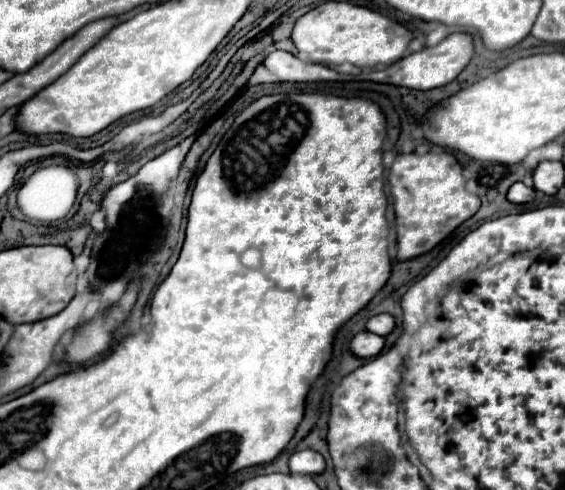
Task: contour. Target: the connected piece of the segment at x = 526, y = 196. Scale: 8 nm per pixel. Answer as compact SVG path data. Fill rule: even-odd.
M521 182L513 184L509 188L509 194L507 194L507 200L509 202L515 202L515 204L523 204L523 202L531 202L535 198L535 188L529 188Z

